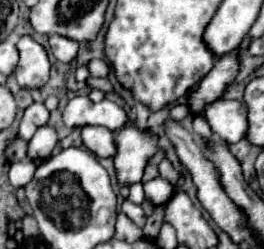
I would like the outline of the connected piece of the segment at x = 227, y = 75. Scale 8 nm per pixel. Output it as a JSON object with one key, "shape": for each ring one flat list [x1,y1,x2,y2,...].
{"shape":[[234,49,226,55,220,55,214,69,198,83,198,89,190,93,186,103,170,107,170,121,180,123,190,115,204,115,206,105,222,99,228,85,236,79,240,71,240,51]]}

